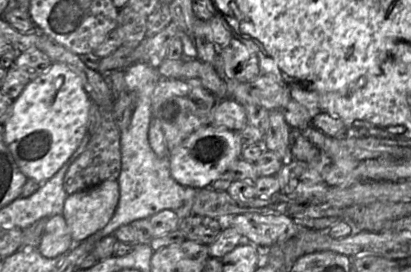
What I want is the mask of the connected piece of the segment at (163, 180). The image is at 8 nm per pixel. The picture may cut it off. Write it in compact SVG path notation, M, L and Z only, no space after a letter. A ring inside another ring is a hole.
M142 62L133 63L125 69L124 79L128 91L137 93L137 105L129 127L120 135L121 171L116 180L119 184L119 201L109 222L101 230L86 238L87 241L99 241L112 235L122 225L130 225L138 219L149 219L162 210L175 211L179 215L179 221L181 217L193 215L192 198L197 189L177 183L170 173L168 155L157 156L149 144L148 132L153 117L152 95L161 79L158 69Z

